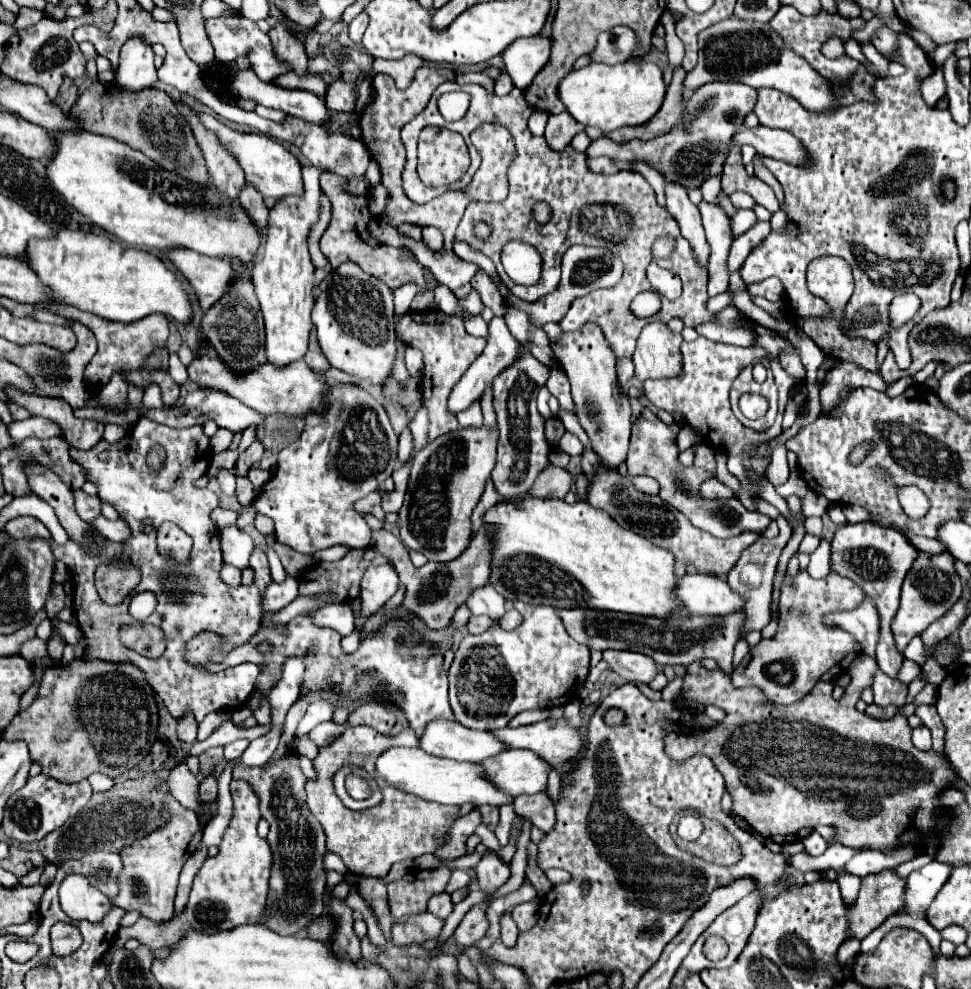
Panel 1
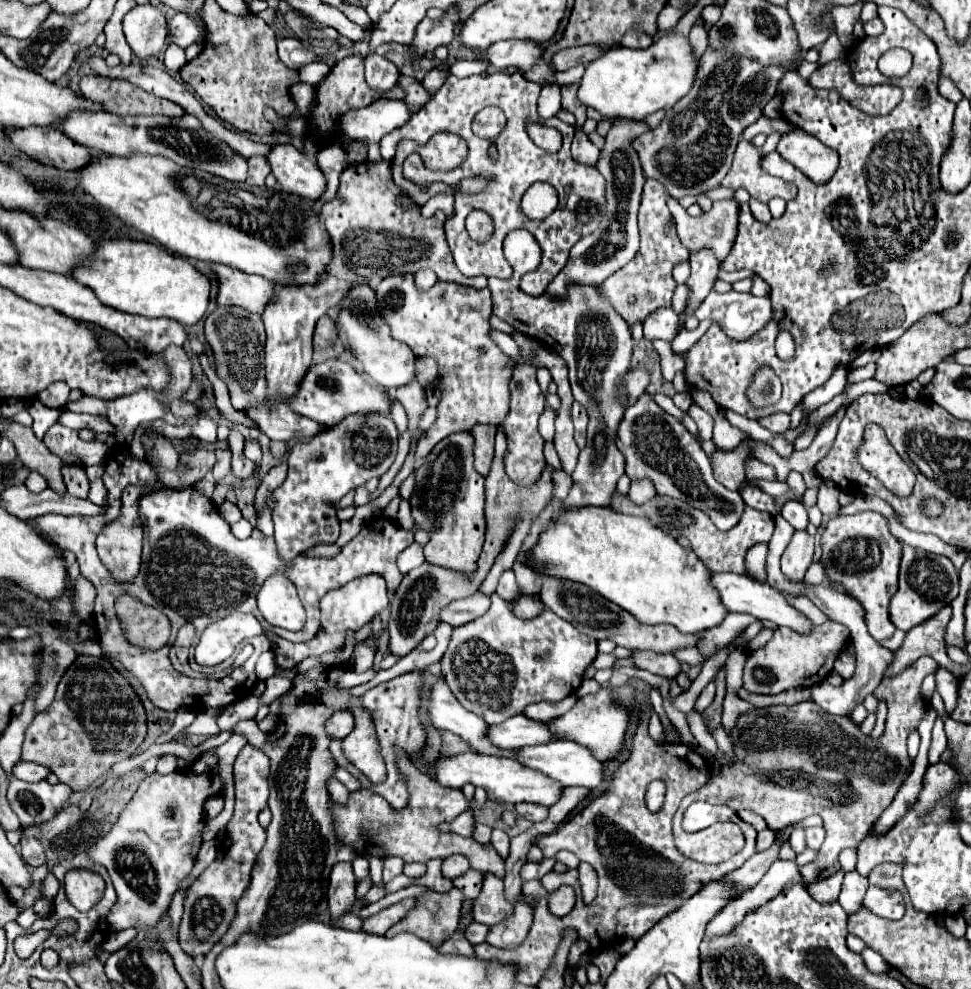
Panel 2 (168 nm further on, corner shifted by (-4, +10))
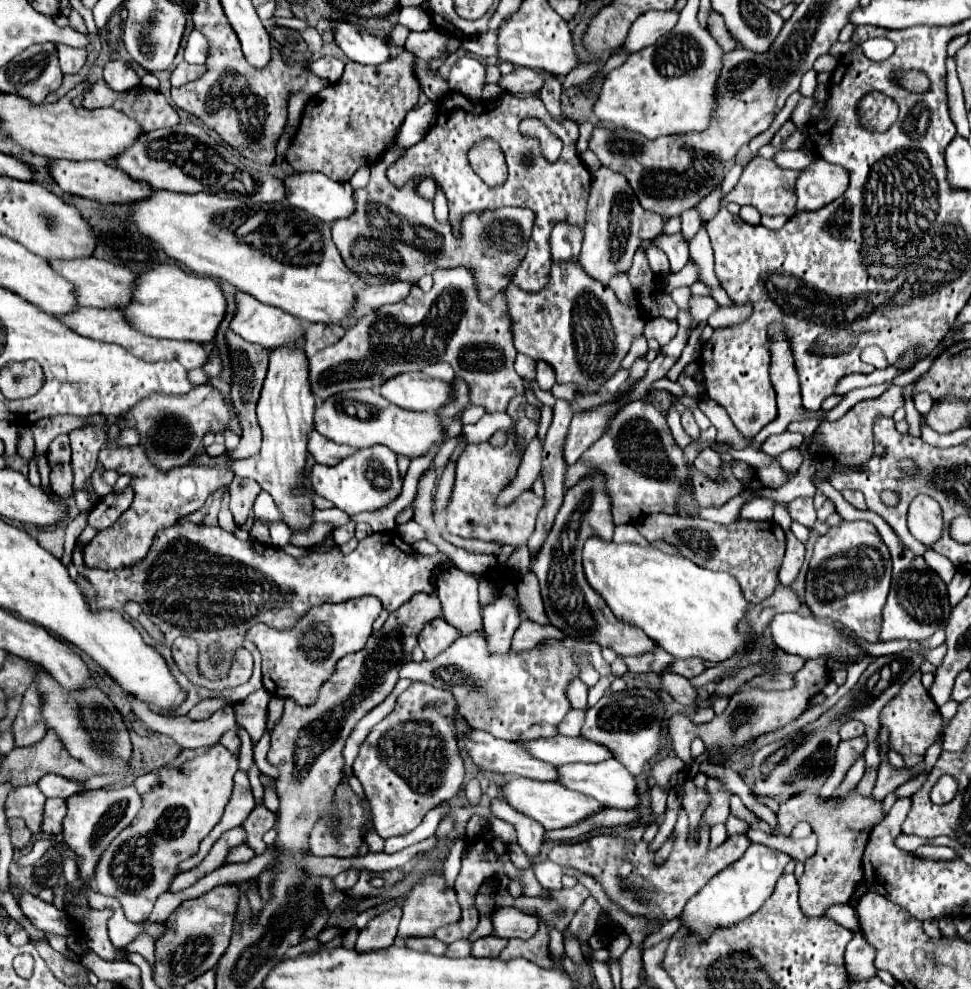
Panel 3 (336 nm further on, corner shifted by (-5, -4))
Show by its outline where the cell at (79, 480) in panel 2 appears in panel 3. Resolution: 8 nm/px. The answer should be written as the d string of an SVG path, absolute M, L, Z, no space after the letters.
M61 464L61 468L51 470L51 488L63 500L73 494L73 470L69 464Z

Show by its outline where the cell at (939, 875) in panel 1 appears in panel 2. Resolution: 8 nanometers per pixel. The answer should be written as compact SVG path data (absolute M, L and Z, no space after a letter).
M866 948L866 950L862 952L862 958L864 958L866 966L868 966L872 972L886 972L886 970L890 970L888 962L886 962L878 952L874 952L874 950L870 950L870 948Z

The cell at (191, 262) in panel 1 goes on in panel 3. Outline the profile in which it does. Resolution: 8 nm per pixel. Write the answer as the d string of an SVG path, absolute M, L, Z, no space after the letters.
M237 292L235 294L235 304L237 304L237 312L229 324L229 328L239 334L241 338L245 338L247 342L253 344L261 344L265 350L277 348L277 346L289 346L289 344L297 344L303 336L305 336L305 328L301 324L301 320L297 320L295 316L283 312L281 308L269 306L259 302L257 298L245 294L245 292Z

